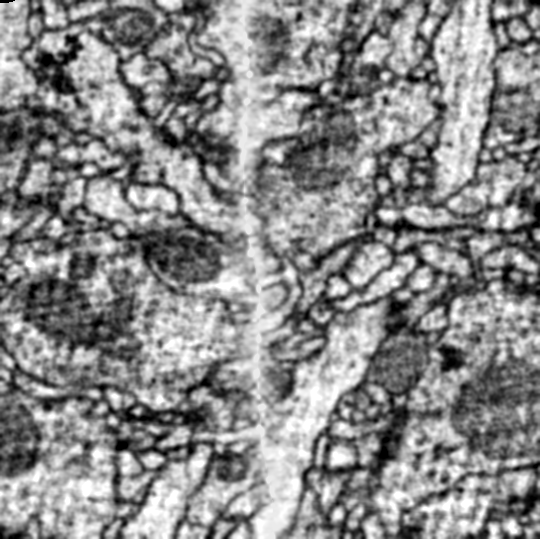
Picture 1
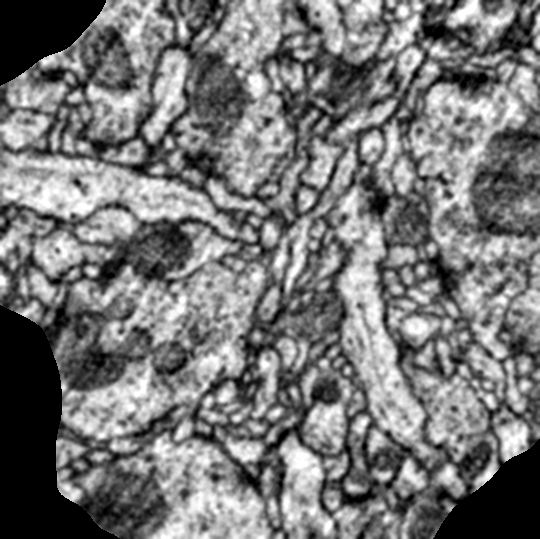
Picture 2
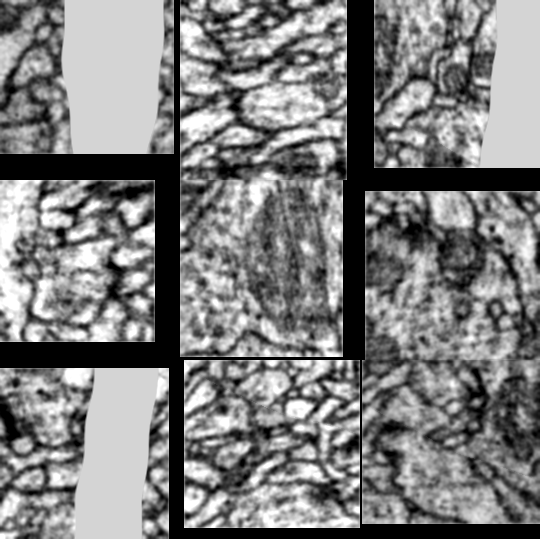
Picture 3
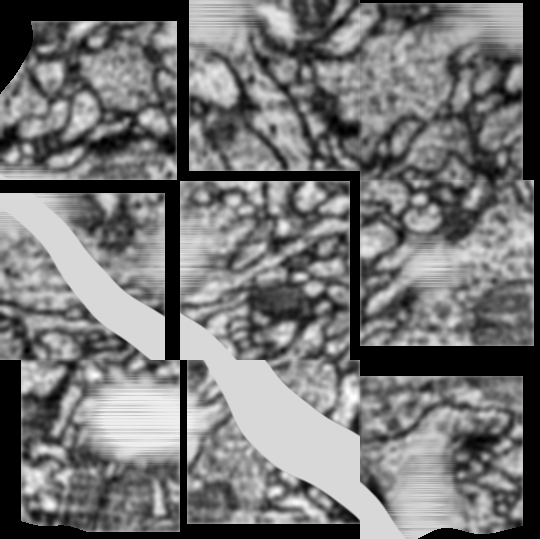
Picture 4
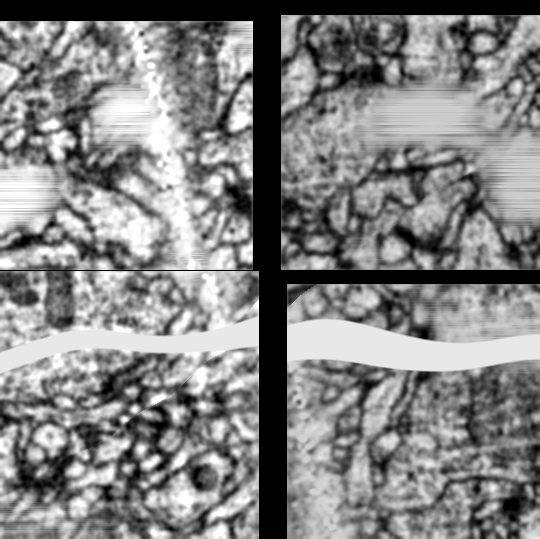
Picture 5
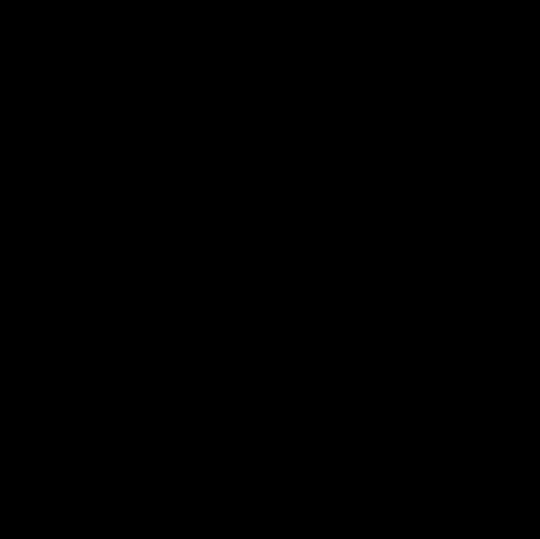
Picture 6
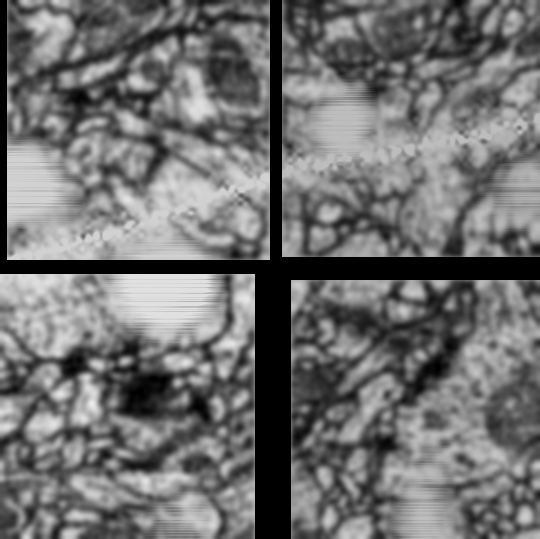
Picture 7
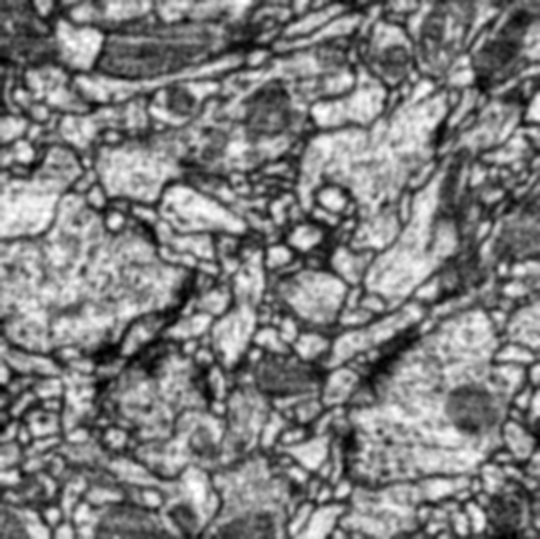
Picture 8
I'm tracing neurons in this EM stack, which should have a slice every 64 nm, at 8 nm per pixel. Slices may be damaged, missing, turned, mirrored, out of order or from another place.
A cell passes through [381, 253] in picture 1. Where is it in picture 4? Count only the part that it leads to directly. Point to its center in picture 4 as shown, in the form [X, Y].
[374, 188]

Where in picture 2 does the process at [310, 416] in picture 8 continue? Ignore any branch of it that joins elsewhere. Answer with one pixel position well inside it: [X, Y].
[392, 279]

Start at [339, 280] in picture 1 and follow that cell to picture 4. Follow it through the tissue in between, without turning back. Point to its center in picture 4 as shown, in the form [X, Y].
[339, 205]

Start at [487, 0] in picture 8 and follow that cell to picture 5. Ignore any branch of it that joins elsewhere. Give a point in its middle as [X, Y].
[379, 22]

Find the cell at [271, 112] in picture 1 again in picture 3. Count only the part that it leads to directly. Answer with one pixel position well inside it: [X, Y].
[419, 95]

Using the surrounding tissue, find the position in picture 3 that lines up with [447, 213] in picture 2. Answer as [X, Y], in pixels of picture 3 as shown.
[220, 220]

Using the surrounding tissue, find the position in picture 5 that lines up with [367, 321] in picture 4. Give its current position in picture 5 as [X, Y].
[372, 426]

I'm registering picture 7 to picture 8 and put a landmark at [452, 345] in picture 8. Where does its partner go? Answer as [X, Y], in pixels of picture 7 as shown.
[499, 346]

